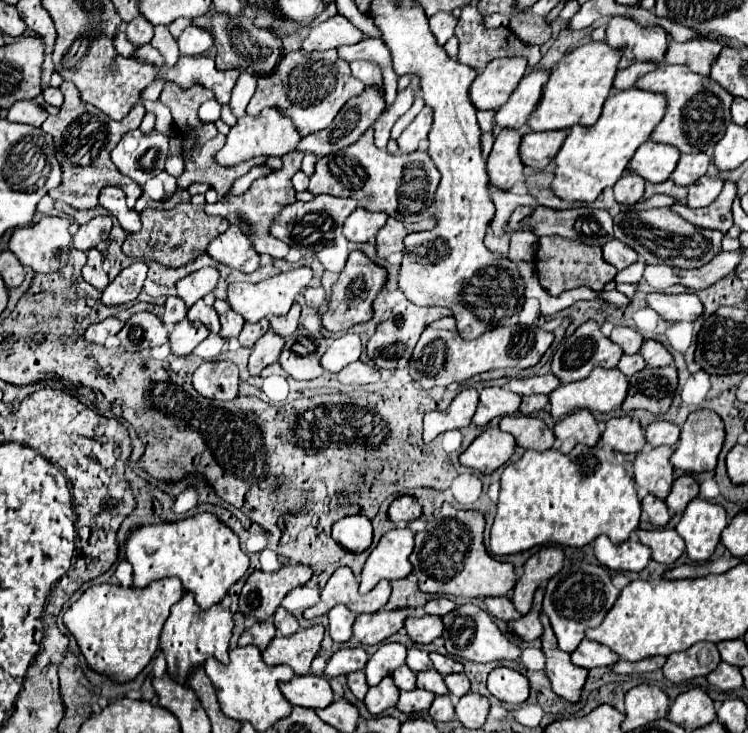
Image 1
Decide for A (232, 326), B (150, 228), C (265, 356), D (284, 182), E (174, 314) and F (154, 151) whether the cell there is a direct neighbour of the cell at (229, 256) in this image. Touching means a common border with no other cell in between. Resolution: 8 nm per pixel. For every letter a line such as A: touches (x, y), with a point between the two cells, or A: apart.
A: apart
B: touches (214, 238)
C: apart
D: touches (247, 237)
E: apart
F: apart

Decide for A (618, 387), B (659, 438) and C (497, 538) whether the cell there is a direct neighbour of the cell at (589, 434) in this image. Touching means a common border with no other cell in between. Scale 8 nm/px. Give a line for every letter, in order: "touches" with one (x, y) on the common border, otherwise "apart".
A: touches (575, 410)
B: apart
C: touches (576, 445)

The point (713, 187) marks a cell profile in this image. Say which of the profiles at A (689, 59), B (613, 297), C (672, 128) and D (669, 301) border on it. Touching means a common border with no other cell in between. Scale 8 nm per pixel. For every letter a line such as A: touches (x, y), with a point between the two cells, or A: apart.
A: apart
B: apart
C: apart
D: apart

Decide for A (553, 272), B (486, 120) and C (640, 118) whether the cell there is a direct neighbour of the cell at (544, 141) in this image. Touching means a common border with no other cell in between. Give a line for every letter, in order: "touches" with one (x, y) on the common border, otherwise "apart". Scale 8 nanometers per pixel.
A: apart
B: apart
C: touches (560, 145)

